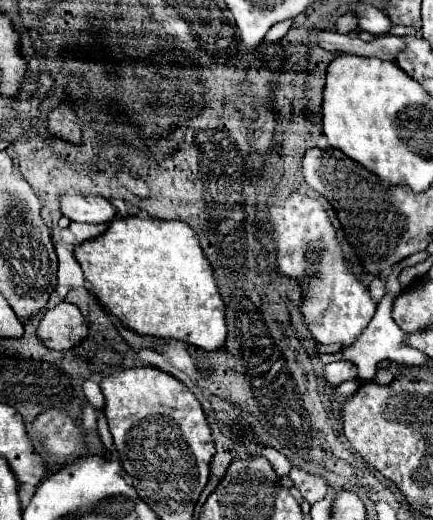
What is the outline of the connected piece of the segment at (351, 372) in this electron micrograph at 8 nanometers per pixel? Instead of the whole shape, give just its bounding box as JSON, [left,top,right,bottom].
[324,360,357,386]

